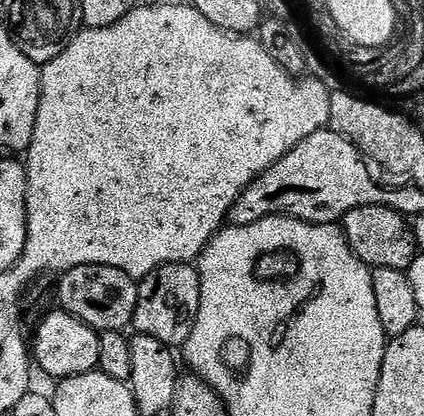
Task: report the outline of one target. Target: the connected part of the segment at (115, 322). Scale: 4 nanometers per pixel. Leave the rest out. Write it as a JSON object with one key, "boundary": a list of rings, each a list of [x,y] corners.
{"boundary":[[[79,266],[70,268],[59,275],[56,286],[56,298],[59,309],[70,316],[82,320],[97,332],[127,331],[134,320],[134,312],[138,308],[137,279],[129,276],[122,268],[106,268],[105,266]]]}

